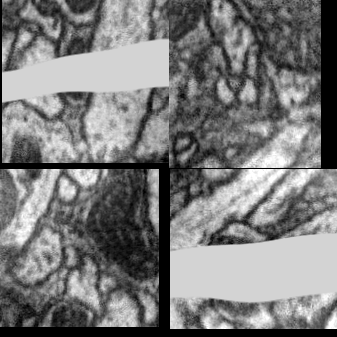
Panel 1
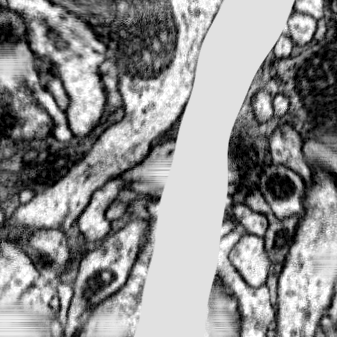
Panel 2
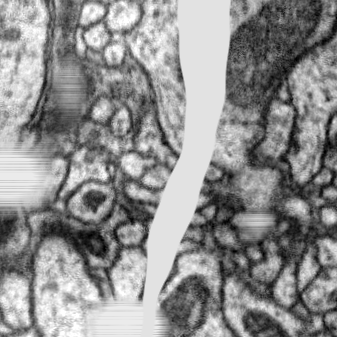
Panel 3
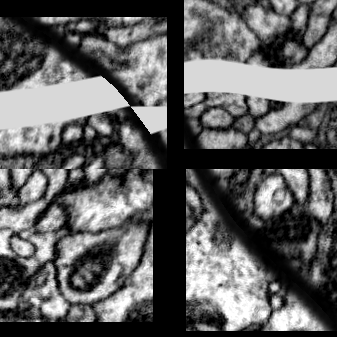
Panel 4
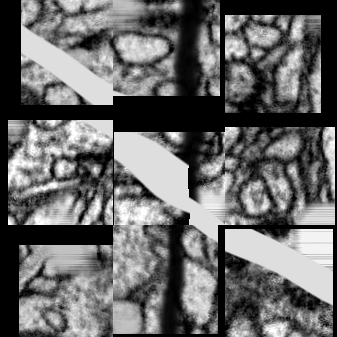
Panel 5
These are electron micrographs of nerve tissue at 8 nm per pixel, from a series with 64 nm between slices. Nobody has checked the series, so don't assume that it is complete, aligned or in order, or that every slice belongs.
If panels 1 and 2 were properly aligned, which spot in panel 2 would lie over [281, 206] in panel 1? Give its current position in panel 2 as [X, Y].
[98, 215]

